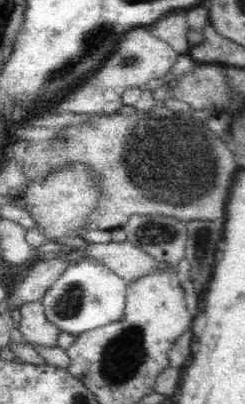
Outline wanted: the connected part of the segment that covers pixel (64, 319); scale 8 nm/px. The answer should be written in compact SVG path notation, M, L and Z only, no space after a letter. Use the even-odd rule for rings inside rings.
M79 260L71 264L49 287L45 295L40 299L47 321L56 325L61 332L78 336L80 333L103 327L123 317L126 307L127 282L119 277L109 267L97 261Z

